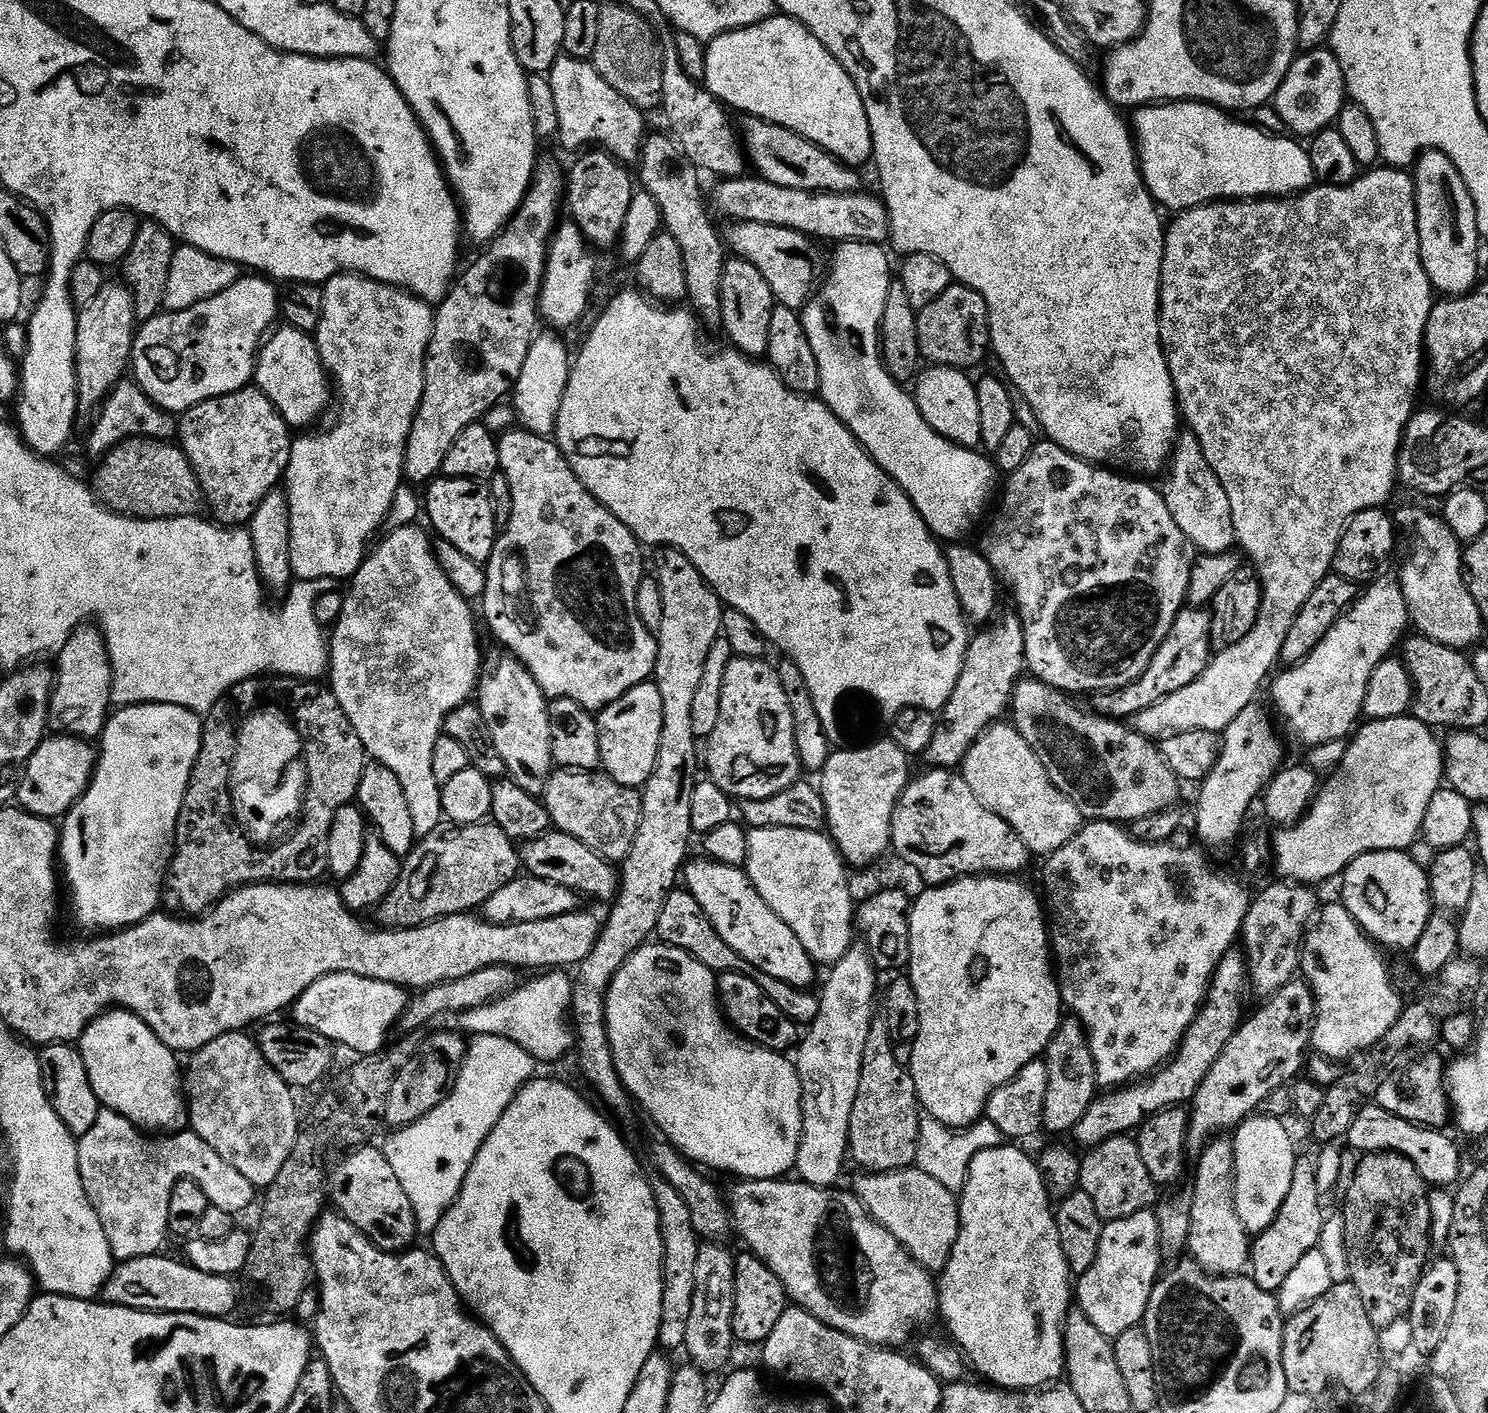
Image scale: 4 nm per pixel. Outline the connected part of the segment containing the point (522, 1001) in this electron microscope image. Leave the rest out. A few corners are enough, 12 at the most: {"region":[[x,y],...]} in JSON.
{"region":[[548,970],[455,1017],[537,1062],[574,1048],[573,977]]}

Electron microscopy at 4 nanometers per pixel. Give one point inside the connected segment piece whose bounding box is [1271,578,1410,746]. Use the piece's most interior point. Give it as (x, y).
(1323, 698)

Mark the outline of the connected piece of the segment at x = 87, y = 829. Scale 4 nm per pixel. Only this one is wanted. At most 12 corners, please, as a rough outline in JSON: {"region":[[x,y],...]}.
{"region":[[177,704],[109,715],[63,817],[72,916],[157,915],[203,733]]}

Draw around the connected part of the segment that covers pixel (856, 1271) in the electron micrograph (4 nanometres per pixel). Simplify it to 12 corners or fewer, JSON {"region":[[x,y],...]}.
{"region":[[726,1188],[788,1299],[900,1346],[940,1294],[851,1191]]}

